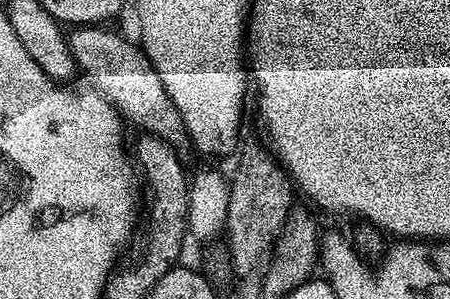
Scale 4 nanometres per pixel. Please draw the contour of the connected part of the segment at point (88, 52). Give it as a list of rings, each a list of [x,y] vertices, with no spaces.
[[[79,26],[68,35],[69,49],[76,67],[89,76],[94,89],[108,98],[122,117],[157,135],[174,148],[188,145],[189,137],[181,115],[163,88],[159,74],[151,66],[144,49],[139,44],[127,42],[114,29],[105,26]]]

